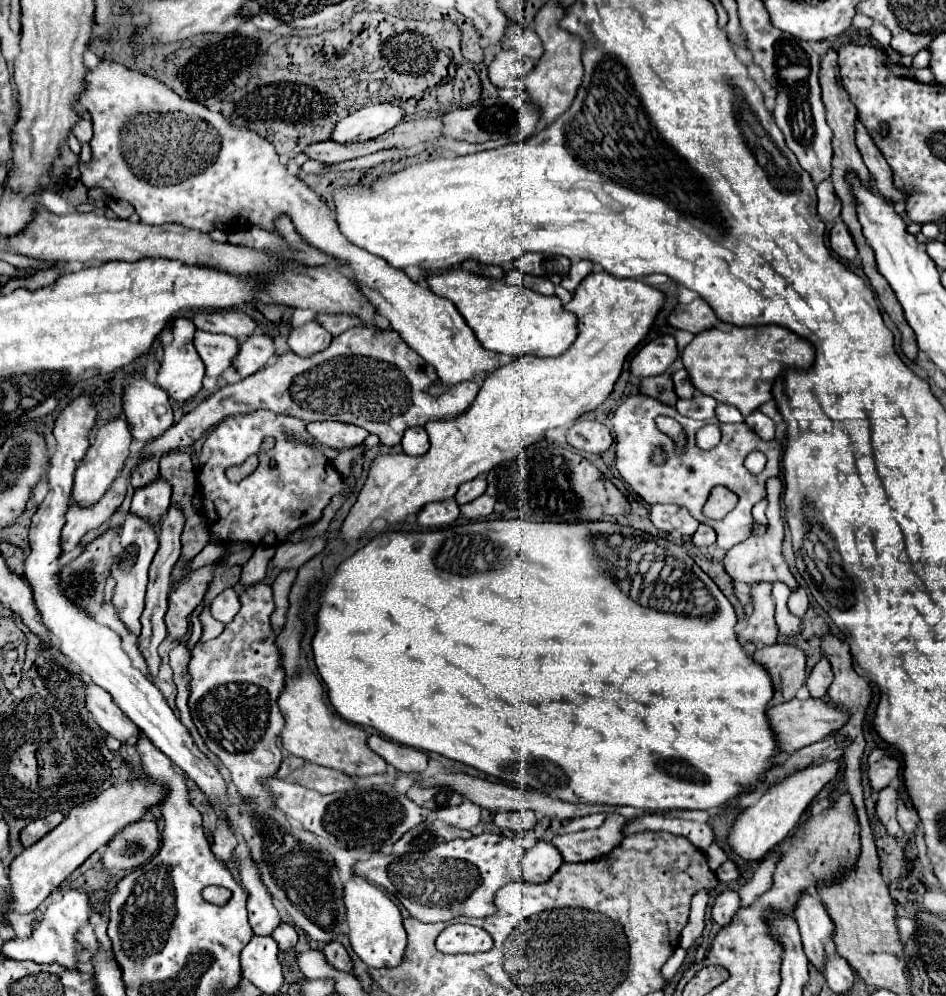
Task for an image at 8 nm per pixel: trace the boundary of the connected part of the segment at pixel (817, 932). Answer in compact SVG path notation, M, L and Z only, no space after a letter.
M808 890L798 898L796 908L792 910L792 916L798 922L802 946L804 946L808 960L816 968L822 968L822 964L824 964L824 944L822 944L822 940L832 936L830 916L826 914L826 910L818 902L818 898Z

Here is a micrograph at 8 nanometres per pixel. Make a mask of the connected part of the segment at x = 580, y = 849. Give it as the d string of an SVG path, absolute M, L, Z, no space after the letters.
M610 814L600 828L582 830L576 834L554 836L552 844L560 850L564 862L590 862L606 856L620 844L626 818L622 814Z

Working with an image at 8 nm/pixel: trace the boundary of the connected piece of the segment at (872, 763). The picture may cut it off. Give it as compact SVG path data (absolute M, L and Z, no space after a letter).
M872 750L872 754L868 756L868 762L866 762L866 776L868 776L868 782L870 782L870 788L874 792L880 792L882 788L886 788L898 774L898 768L900 768L900 762L886 754L884 750Z

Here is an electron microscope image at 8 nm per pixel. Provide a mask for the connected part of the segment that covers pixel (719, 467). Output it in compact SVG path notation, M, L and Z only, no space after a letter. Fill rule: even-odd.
M642 394L626 398L626 402L622 402L616 408L616 412L612 414L612 430L616 436L616 470L620 472L624 482L628 482L632 486L632 490L638 496L642 496L644 502L648 502L648 504L658 504L658 502L660 504L678 504L678 506L688 508L690 514L698 522L702 522L702 524L712 522L710 526L718 534L716 544L722 550L730 550L732 546L736 546L738 542L742 542L750 536L750 526L752 526L750 510L758 500L762 500L766 496L766 488L764 488L766 480L770 476L780 474L780 450L782 450L782 446L776 440L762 442L744 422L742 424L722 424L722 422L716 422L716 418L714 418L712 422L718 424L718 428L722 432L722 440L712 450L702 450L696 446L696 430L706 426L708 422L710 420L686 418L686 416L678 414L676 408L668 408L668 406L656 402L648 396L642 396ZM658 414L672 416L674 420L678 420L684 426L684 432L688 434L688 452L686 454L678 456L674 452L674 442L658 430L658 426L656 426ZM656 448L662 448L666 454L666 460L662 464L656 464L652 460ZM752 450L760 450L768 458L766 468L760 474L750 474L744 468L744 458ZM714 486L726 486L728 490L732 490L740 498L736 508L732 512L728 512L726 518L722 518L722 520L712 520L712 518L706 518L702 514L702 506L706 504L708 494Z

